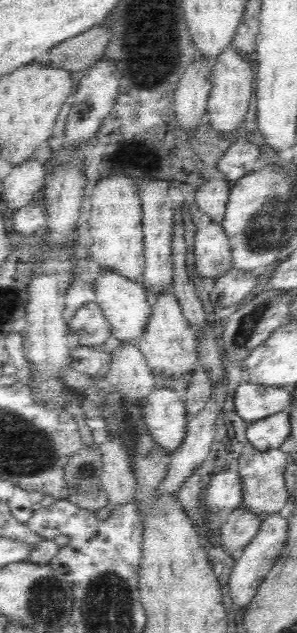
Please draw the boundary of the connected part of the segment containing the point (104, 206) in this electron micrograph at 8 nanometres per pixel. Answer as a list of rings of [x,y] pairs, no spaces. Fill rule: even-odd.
[[[113,174],[109,178],[101,178],[92,186],[87,195],[87,212],[90,234],[93,238],[91,256],[97,264],[107,269],[136,280],[145,266],[142,204],[139,191],[133,178],[125,174]]]

